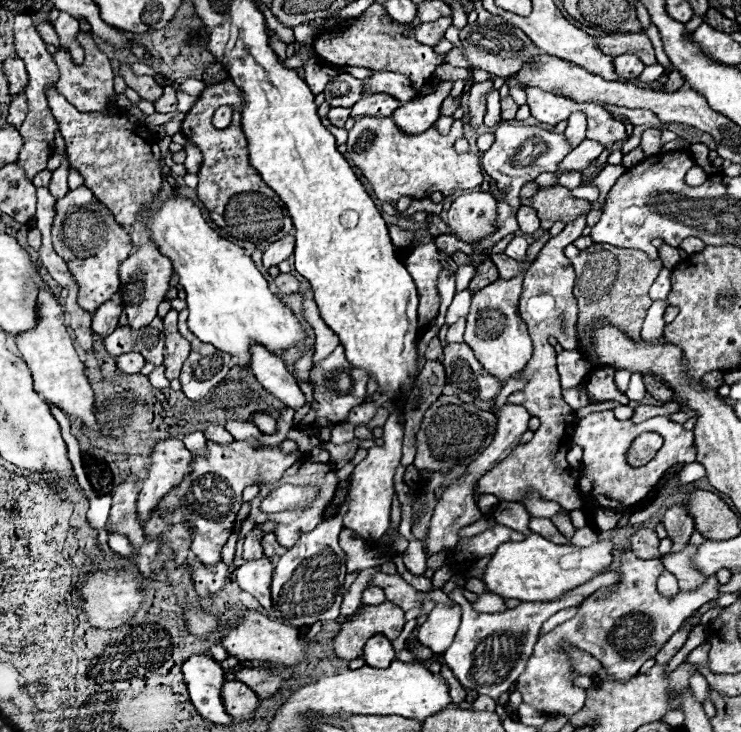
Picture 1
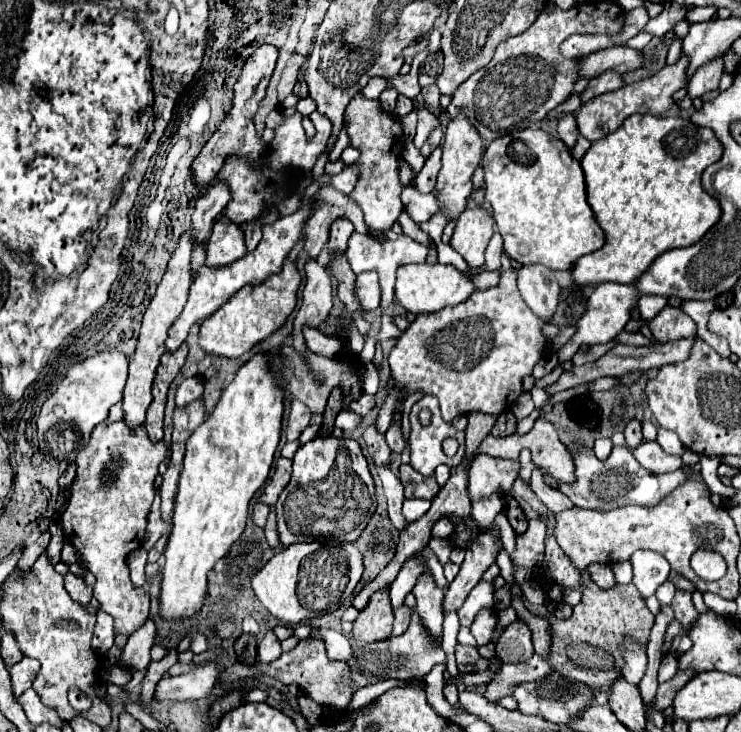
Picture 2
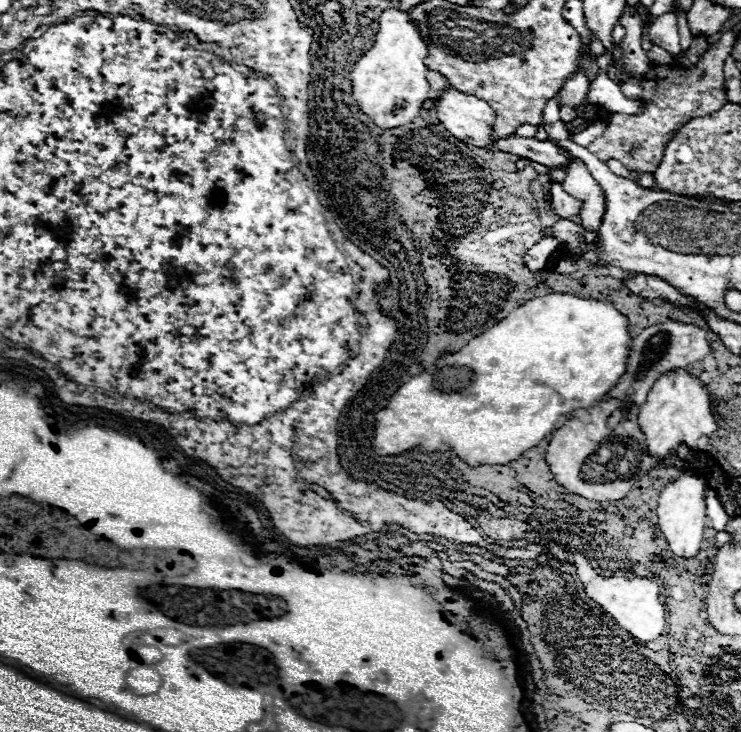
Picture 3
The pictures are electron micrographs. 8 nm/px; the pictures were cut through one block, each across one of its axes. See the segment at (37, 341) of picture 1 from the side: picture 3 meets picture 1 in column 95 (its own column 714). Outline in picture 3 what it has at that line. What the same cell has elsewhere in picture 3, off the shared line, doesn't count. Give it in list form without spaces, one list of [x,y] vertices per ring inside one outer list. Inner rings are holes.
[[[680,368],[680,370],[670,370],[668,374],[662,374],[660,380],[656,380],[656,384],[652,386],[652,390],[648,392],[646,402],[638,408],[638,426],[640,430],[646,434],[646,444],[648,444],[648,452],[656,458],[674,454],[674,448],[684,442],[690,448],[698,446],[698,440],[702,434],[712,434],[716,430],[716,418],[712,414],[712,398],[710,392],[706,390],[706,386],[700,384],[700,378],[690,374],[688,368]]]

